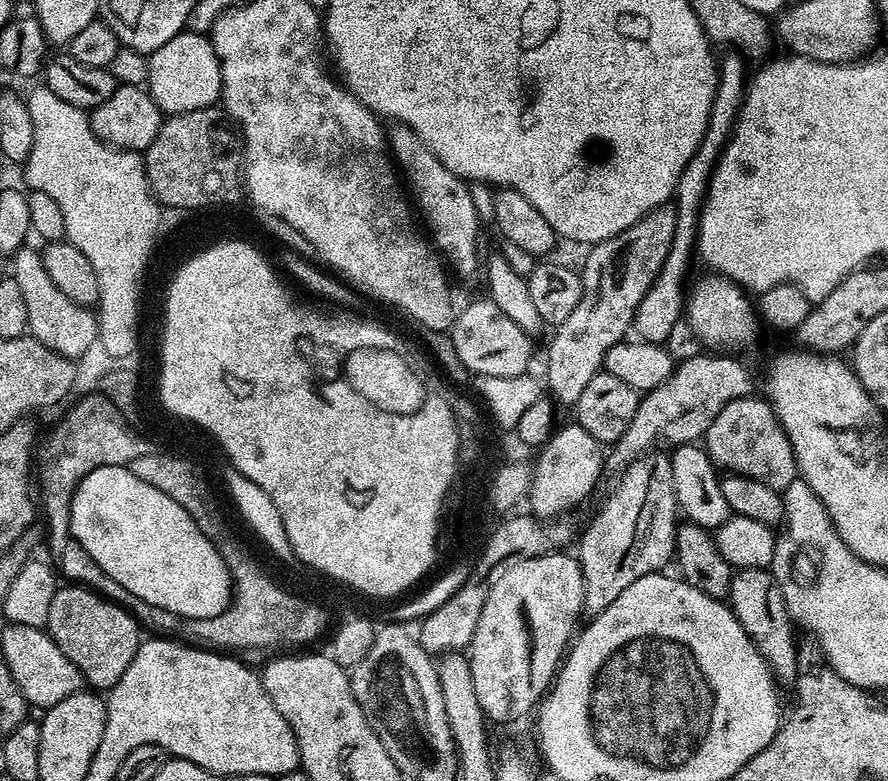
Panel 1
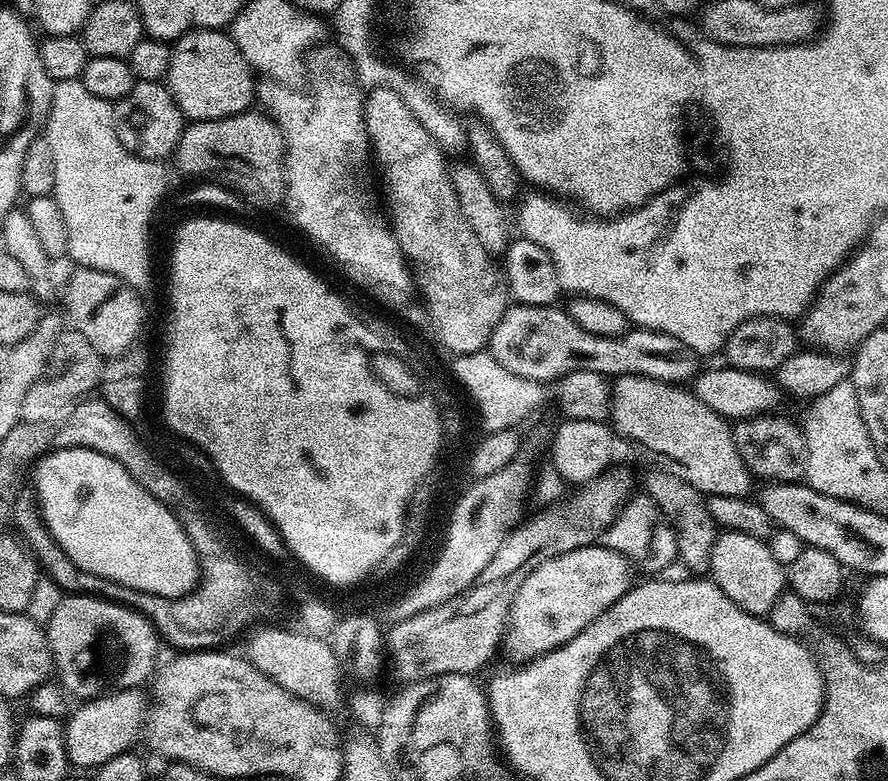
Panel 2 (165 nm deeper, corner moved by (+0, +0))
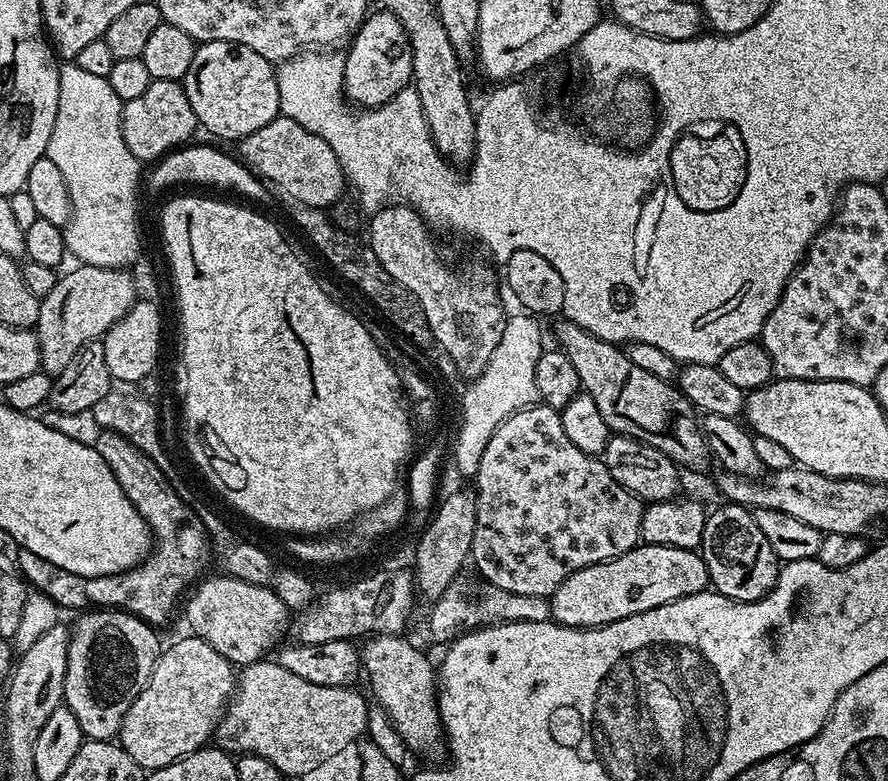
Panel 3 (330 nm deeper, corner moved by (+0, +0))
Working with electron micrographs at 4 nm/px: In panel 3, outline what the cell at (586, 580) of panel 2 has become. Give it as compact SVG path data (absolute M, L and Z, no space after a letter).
M641 542L626 554L607 560L605 564L586 566L570 574L570 578L561 582L550 598L551 619L557 624L565 624L567 628L600 628L604 624L630 618L630 614L642 614L642 610L654 610L654 606L666 606L666 602L703 592L709 584L706 562L699 551Z

